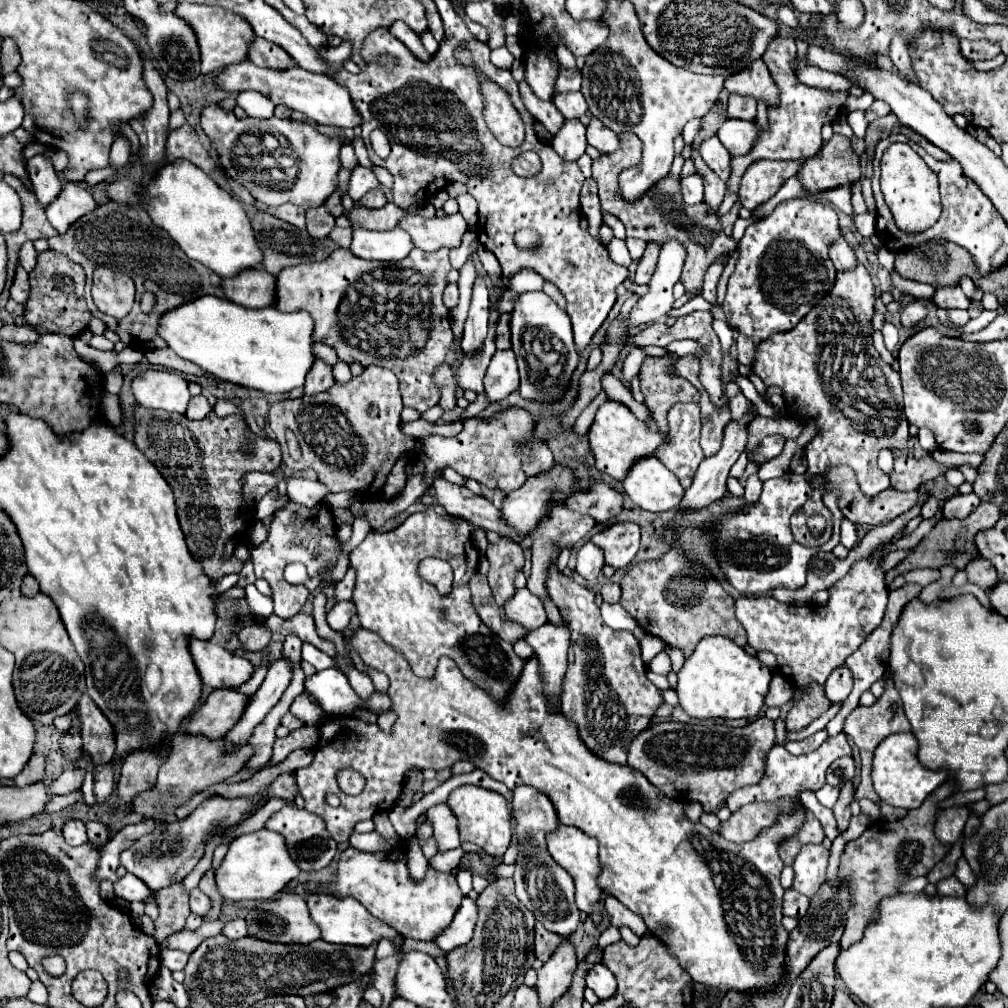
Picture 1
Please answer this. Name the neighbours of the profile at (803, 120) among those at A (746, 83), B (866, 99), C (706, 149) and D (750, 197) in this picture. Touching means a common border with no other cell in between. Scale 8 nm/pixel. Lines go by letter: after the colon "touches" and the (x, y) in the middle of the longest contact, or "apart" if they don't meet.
A: touches (774, 82)
B: touches (844, 102)
C: touches (731, 169)
D: touches (765, 158)

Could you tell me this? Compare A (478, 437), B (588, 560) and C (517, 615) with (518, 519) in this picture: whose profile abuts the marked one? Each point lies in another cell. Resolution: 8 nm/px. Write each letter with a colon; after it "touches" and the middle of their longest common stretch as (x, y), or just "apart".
A: touches (517, 488)
B: apart
C: apart

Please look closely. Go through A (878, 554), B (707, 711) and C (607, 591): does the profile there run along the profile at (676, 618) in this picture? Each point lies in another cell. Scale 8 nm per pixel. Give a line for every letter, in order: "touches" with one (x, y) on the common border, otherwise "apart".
A: touches (739, 622)
B: touches (715, 635)
C: touches (621, 593)

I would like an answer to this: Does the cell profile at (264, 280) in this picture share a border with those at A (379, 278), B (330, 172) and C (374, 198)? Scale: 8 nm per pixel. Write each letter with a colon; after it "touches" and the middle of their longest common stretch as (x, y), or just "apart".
A: touches (274, 292)
B: apart
C: apart

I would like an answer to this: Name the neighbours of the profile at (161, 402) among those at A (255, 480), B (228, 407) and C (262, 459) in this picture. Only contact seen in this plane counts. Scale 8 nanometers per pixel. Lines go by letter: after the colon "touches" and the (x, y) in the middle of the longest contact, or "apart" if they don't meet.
A: apart
B: apart
C: touches (161, 409)

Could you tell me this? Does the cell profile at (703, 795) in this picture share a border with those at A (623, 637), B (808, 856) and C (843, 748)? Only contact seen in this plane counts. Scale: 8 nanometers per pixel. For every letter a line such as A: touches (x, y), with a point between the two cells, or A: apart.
A: touches (633, 739)
B: apart
C: touches (756, 783)

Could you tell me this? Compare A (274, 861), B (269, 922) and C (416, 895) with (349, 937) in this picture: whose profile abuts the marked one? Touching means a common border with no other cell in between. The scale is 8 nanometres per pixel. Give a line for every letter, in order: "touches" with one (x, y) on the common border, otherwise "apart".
A: apart
B: touches (311, 917)
C: touches (363, 907)

